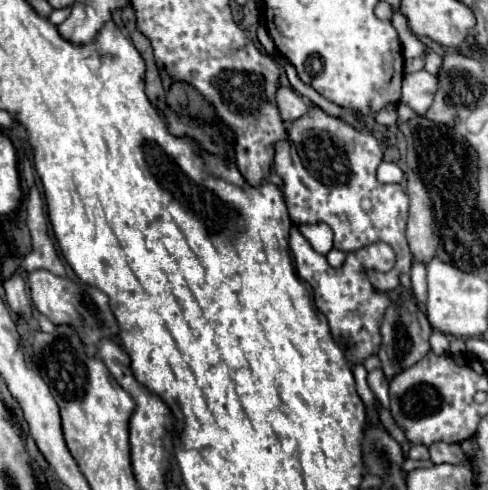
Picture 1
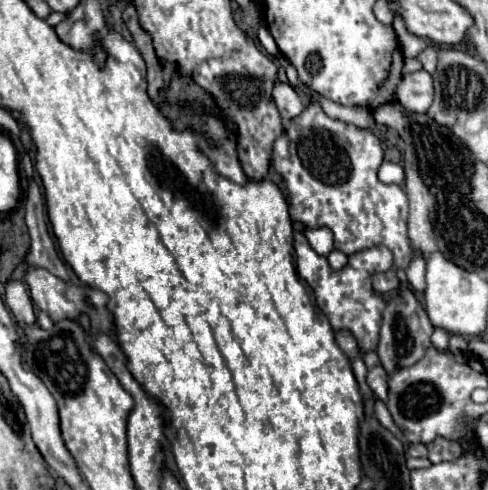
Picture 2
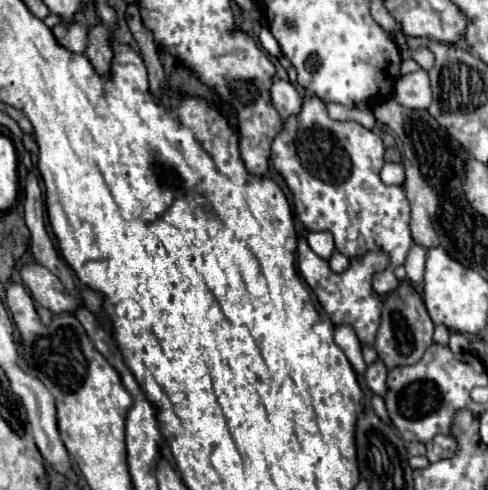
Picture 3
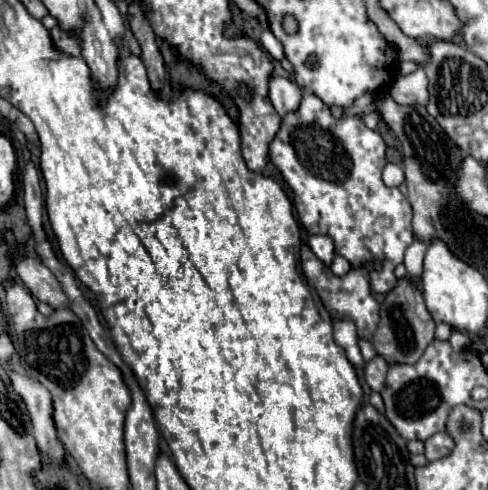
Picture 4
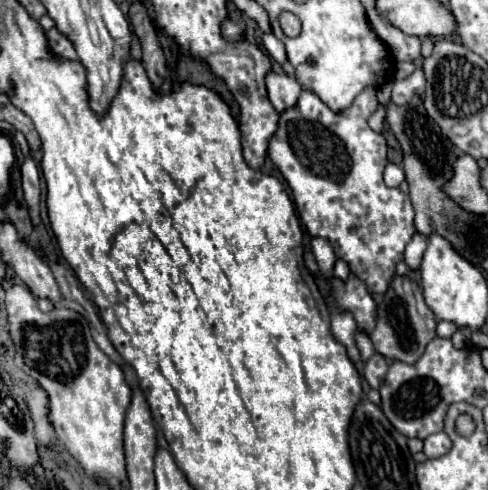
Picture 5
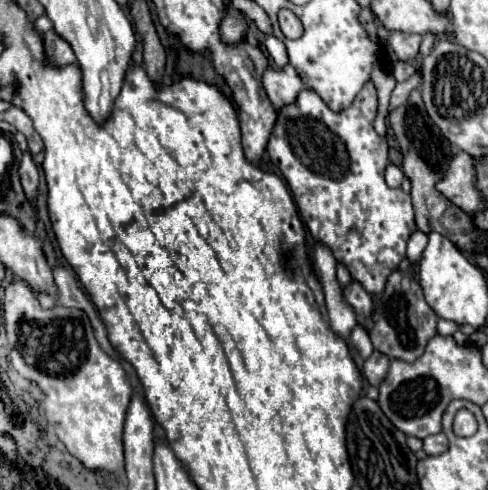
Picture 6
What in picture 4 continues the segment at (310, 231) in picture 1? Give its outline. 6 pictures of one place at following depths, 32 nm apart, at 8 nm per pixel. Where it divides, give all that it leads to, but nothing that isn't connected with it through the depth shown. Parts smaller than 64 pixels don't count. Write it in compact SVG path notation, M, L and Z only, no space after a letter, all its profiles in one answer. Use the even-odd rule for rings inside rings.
M310 236L308 246L312 248L312 252L318 256L318 260L326 266L332 266L334 260L334 244L330 236Z

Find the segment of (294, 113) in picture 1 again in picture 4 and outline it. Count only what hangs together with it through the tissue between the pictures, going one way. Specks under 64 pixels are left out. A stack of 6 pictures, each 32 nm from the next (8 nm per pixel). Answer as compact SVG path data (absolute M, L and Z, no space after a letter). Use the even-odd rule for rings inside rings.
M270 76L268 88L270 88L270 92L268 92L270 102L272 102L272 106L276 108L276 112L280 116L284 116L284 114L288 114L288 112L298 108L302 90L300 90L300 86L292 78Z

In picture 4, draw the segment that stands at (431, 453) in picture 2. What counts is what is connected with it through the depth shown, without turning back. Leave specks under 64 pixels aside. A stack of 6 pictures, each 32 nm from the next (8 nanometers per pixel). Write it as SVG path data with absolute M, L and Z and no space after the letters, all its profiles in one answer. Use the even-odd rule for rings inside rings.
M438 432L438 434L430 436L424 442L424 446L426 446L426 452L424 452L426 458L428 460L438 460L438 458L446 456L454 448L454 440L446 432Z

